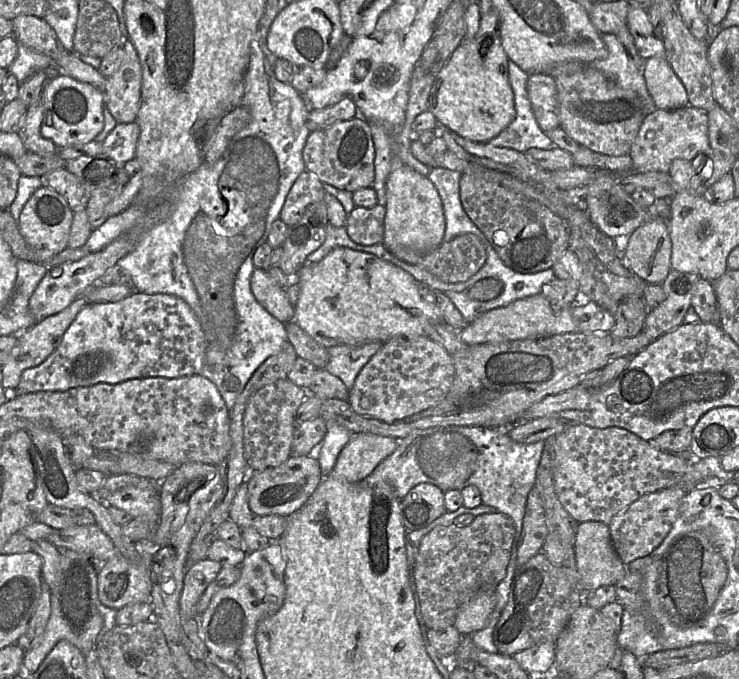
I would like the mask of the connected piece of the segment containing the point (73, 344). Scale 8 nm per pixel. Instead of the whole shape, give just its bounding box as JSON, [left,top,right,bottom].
[10,292,206,395]

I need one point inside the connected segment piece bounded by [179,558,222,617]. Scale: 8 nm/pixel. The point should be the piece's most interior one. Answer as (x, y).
(198, 576)

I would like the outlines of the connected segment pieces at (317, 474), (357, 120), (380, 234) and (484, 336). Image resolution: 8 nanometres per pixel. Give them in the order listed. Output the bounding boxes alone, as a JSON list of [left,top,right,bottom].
[[246,455,323,517],[302,115,375,192],[346,204,386,246],[460,293,577,345]]

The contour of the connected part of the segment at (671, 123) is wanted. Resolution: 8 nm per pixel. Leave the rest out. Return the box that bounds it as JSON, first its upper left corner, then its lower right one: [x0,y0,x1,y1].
[628,105,711,173]

